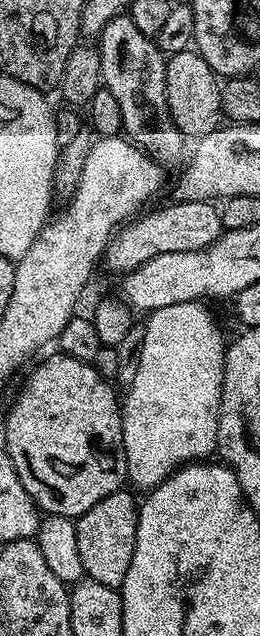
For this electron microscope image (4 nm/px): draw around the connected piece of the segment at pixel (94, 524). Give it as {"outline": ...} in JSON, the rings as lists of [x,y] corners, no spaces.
{"outline":[[[123,488],[104,496],[76,522],[76,545],[80,547],[80,560],[85,577],[100,584],[121,587],[124,576],[128,576],[128,564],[136,548],[139,503]]]}

